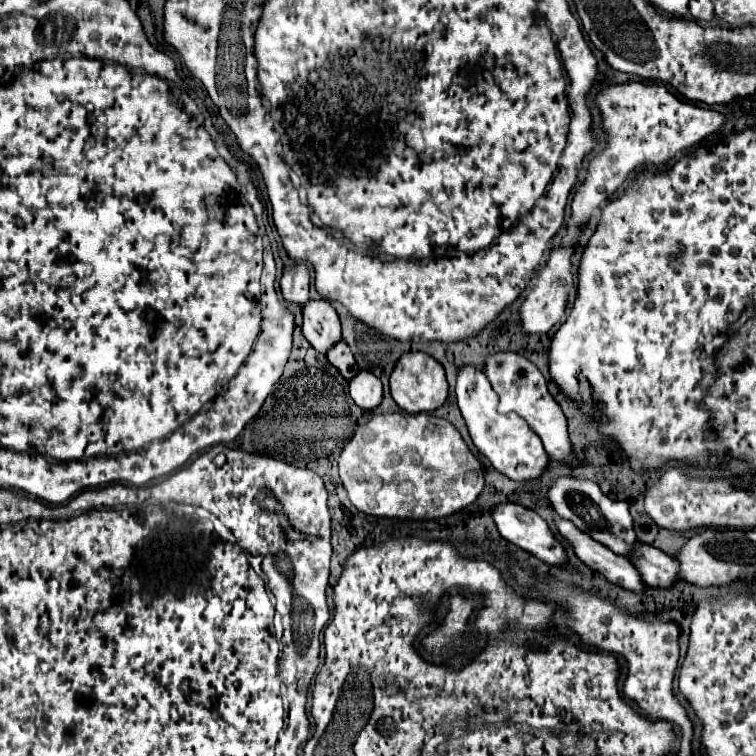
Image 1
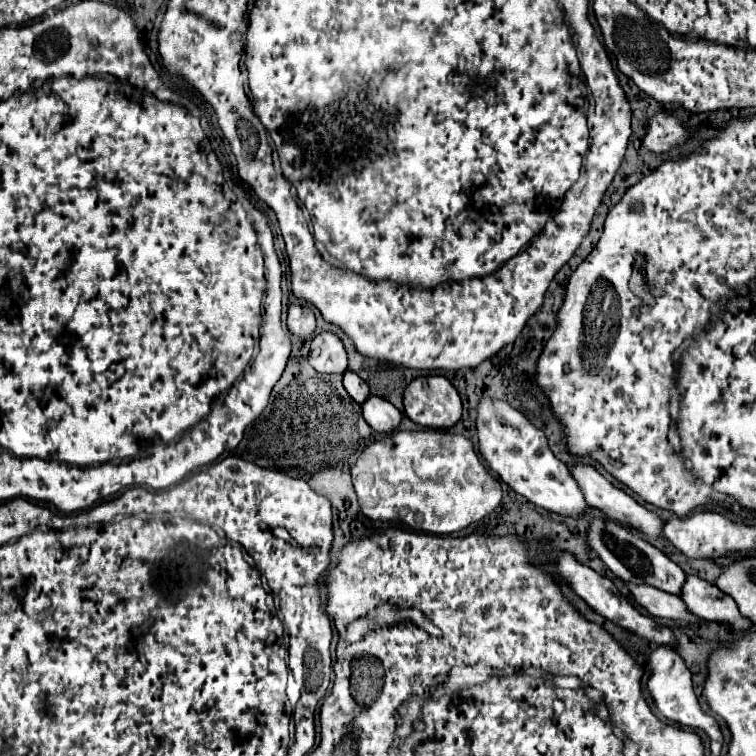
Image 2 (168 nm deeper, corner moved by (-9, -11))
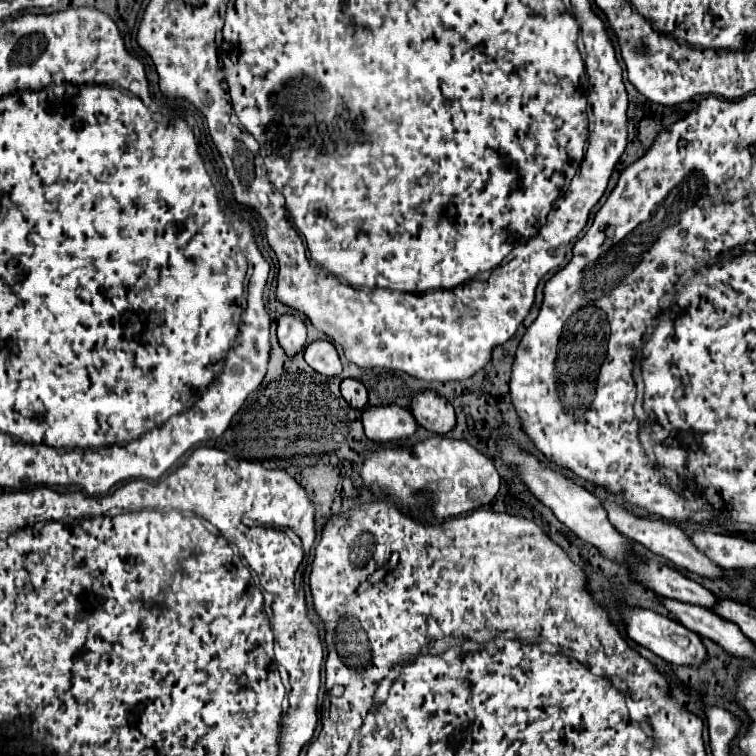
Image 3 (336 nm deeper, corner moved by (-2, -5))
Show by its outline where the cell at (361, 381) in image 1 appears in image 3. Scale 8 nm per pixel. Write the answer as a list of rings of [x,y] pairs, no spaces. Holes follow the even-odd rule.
[[[366,405],[366,409],[362,409],[362,423],[366,437],[382,443],[410,437],[418,427],[410,411],[398,405]]]

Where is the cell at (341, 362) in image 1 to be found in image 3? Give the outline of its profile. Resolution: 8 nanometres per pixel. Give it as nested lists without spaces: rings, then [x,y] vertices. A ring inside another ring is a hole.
[[[344,379],[340,391],[342,397],[348,401],[348,405],[354,409],[362,409],[368,403],[368,391],[358,379]]]

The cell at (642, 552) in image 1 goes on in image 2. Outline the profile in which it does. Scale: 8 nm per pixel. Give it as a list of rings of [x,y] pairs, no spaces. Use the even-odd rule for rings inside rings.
[[[695,575],[687,577],[681,599],[689,607],[689,611],[705,621],[727,623],[735,631],[747,631],[751,627],[751,621],[739,613],[737,603],[729,595]]]

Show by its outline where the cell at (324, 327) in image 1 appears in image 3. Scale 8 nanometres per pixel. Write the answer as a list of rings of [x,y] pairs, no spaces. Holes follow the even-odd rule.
[[[316,339],[316,341],[308,343],[306,351],[304,351],[304,359],[314,371],[318,371],[326,377],[334,377],[342,371],[338,351],[328,339]]]

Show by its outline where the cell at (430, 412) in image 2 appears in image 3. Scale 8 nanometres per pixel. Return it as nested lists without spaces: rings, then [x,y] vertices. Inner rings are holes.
[[[420,391],[412,401],[410,401],[410,413],[418,421],[418,425],[426,427],[432,433],[444,435],[456,425],[454,417],[454,407],[450,401],[440,397],[436,391]]]

